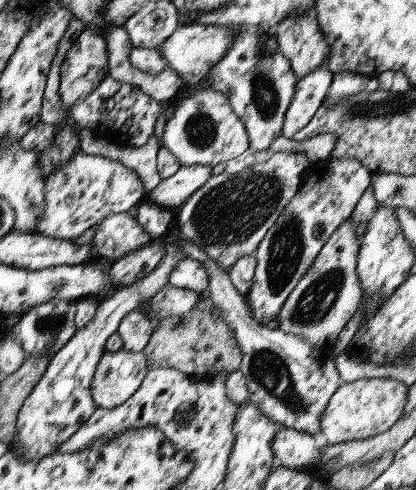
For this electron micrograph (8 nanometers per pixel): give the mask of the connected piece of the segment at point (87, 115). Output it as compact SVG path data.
M107 74L96 89L87 97L77 101L68 112L77 125L91 130L104 142L115 143L119 147L140 148L151 140L161 106L159 102L145 94L140 87L118 82Z

